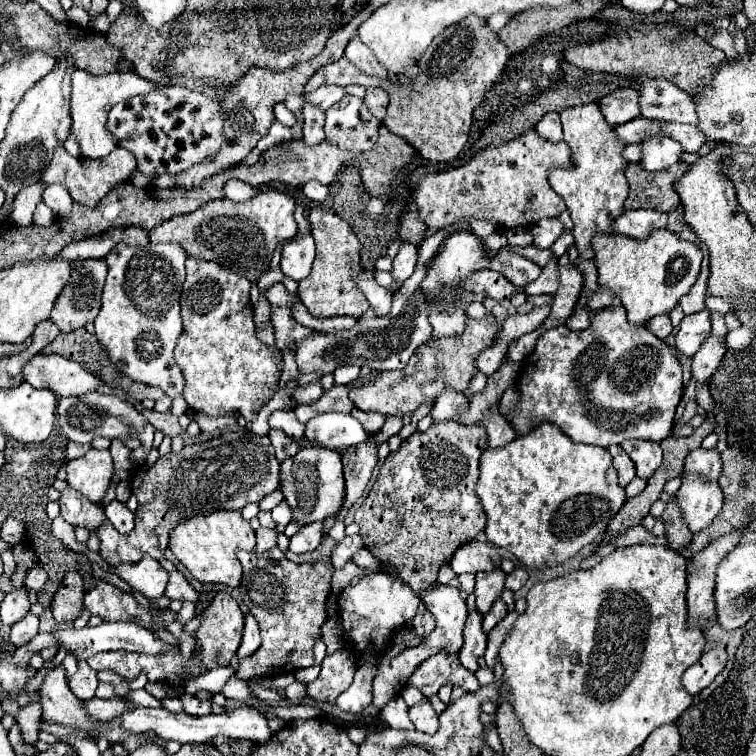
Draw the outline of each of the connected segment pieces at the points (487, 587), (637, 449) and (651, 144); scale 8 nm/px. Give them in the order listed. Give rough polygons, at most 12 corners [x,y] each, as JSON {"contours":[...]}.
{"contours":[[[477,572],[477,612],[487,614],[501,596],[505,572]],[[629,440],[621,448],[639,478],[651,478],[663,460],[659,442]],[[665,136],[641,142],[649,172],[679,162],[683,148]]]}

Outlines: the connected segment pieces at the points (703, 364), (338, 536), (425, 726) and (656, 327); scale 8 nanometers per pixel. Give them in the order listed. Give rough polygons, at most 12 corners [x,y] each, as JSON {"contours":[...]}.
{"contours":[[[709,334],[693,356],[693,378],[709,380],[727,342]],[[348,509],[342,510],[328,535],[336,542],[346,536],[344,520]],[[427,698],[409,708],[419,732],[435,734],[437,714]],[[669,314],[655,316],[645,328],[665,340],[671,332]]]}

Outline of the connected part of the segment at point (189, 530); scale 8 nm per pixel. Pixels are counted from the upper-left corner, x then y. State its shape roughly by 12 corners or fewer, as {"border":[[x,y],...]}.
{"border":[[237,510],[197,514],[169,534],[203,584],[239,586],[235,550],[255,550]]}

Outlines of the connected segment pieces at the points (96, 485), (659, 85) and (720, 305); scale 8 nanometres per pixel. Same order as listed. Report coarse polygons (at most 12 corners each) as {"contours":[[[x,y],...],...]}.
{"contours":[[[109,450],[67,462],[67,484],[95,504],[111,478]],[[665,78],[637,86],[643,118],[697,122],[689,94]],[[707,296],[707,310],[727,314],[727,300],[719,296]]]}

